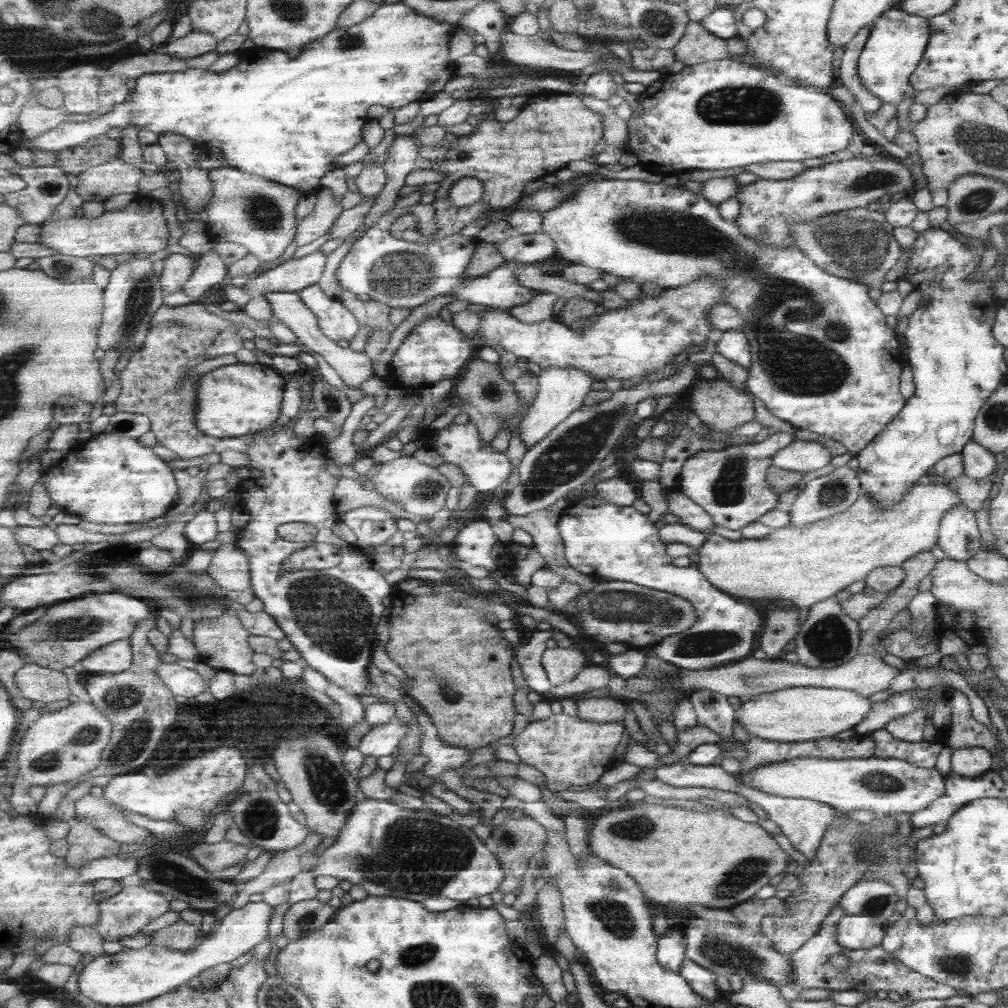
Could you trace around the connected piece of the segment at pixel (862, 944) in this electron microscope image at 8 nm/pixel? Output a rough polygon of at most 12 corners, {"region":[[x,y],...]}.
{"region":[[844,914],[836,943],[844,949],[879,947],[889,922]]}

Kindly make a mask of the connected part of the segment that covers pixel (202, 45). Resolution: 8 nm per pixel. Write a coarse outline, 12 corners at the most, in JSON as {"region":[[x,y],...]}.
{"region":[[191,31],[166,43],[166,54],[198,58],[217,48],[217,39]]}

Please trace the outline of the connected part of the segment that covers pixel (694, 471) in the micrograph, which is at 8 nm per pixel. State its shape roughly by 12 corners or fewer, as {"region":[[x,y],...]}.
{"region":[[789,433],[696,452],[675,489],[739,531],[778,507],[764,474]]}

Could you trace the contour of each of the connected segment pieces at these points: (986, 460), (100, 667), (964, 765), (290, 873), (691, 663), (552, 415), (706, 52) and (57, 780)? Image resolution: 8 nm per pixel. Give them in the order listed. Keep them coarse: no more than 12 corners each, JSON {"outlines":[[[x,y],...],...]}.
{"outlines":[[[969,439],[961,447],[962,474],[993,475],[995,457]],[[130,639],[102,646],[81,662],[91,676],[133,664]],[[979,747],[955,749],[951,772],[973,778],[993,759]],[[311,833],[293,850],[274,854],[260,875],[240,885],[233,908],[249,896],[295,878],[300,854],[319,846],[322,834]],[[596,487],[561,514],[567,566],[684,599],[696,620],[652,655],[678,670],[729,665],[764,621],[657,530]],[[577,367],[542,369],[518,432],[530,449],[598,386]],[[688,21],[670,50],[693,64],[731,58],[725,40]],[[73,699],[18,744],[10,804],[36,815],[31,786],[81,780],[103,760],[112,720]]]}

